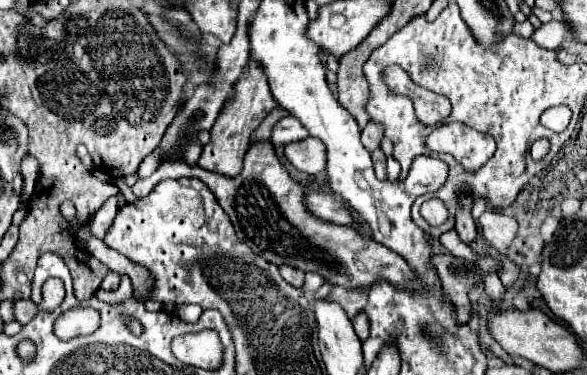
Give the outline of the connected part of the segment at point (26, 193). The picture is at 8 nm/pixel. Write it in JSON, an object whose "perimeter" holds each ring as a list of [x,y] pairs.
{"perimeter":[[[32,156],[22,158],[22,176],[24,176],[24,186],[22,186],[22,204],[26,204],[34,192],[34,180],[38,174],[38,162]]]}

